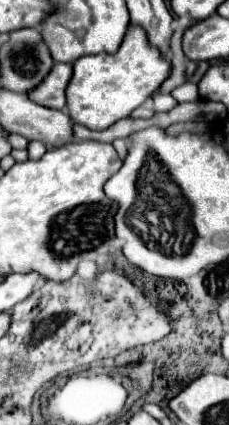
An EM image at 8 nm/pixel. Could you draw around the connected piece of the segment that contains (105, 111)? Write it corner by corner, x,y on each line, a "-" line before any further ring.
128,25
122,45
116,53
84,55
74,61
74,75
66,89
68,113
74,123
88,129
108,129
118,119
128,117
136,107
144,105
160,85
170,77
172,63
160,53
158,47
148,43
148,35
140,25

